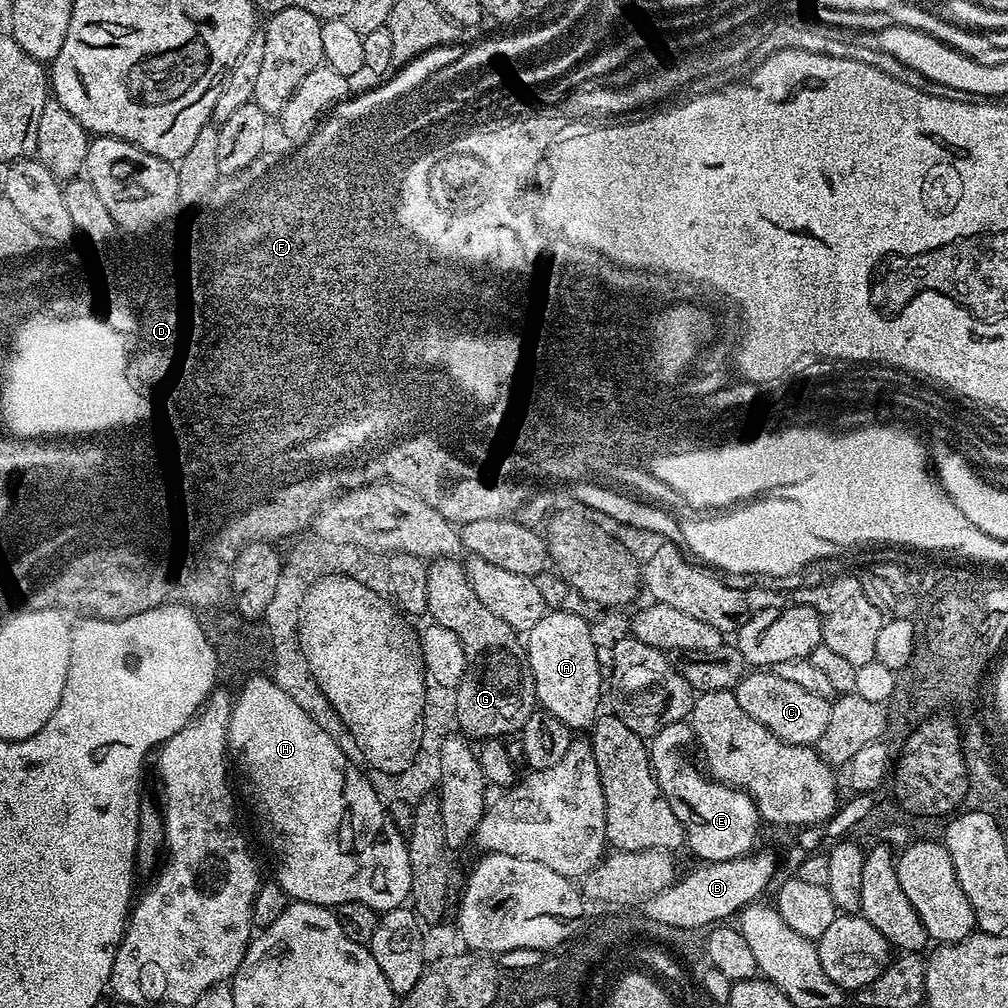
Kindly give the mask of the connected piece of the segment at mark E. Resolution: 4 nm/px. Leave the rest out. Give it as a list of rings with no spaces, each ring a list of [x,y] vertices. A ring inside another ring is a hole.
[[[679,720],[666,726],[657,736],[651,737],[650,755],[652,769],[660,793],[670,802],[674,818],[682,822],[687,847],[700,862],[722,863],[747,856],[753,851],[756,831],[762,828],[756,801],[742,788],[734,788],[709,778],[684,757],[684,747],[692,744],[694,735],[685,721]]]

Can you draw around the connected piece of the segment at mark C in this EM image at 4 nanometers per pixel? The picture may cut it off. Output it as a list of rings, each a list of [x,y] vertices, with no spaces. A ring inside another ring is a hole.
[[[774,670],[745,671],[734,691],[738,698],[738,706],[742,706],[742,710],[746,710],[750,718],[754,718],[754,722],[762,722],[766,730],[770,730],[787,744],[816,746],[829,725],[833,701],[818,694],[810,694],[810,690],[802,690],[798,682],[778,678]]]

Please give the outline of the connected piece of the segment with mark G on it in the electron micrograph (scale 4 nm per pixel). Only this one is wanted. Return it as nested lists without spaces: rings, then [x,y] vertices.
[[[437,558],[427,565],[427,570],[427,615],[431,623],[446,626],[455,634],[466,654],[466,670],[455,687],[459,697],[459,731],[473,741],[487,736],[511,738],[523,733],[530,714],[538,708],[525,641],[502,618],[482,606],[461,561],[459,564],[456,558]]]

